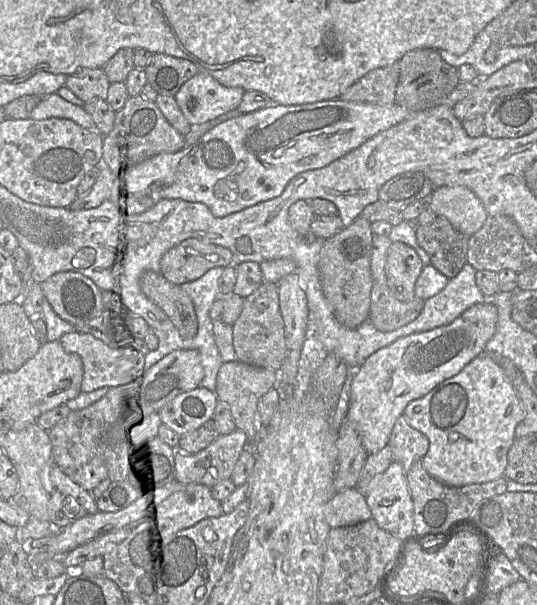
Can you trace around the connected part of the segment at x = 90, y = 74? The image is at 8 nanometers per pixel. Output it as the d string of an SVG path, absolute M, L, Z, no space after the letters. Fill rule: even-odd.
M102 68L81 69L68 75L64 84L83 103L105 100L109 85L110 82Z

